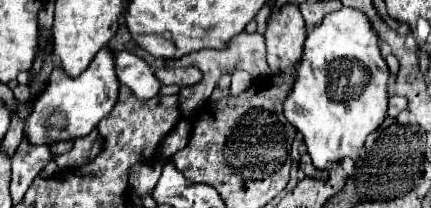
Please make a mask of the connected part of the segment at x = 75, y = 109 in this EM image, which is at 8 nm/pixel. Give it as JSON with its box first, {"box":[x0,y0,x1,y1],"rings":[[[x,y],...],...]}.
{"box":[25,47,119,143],"rings":[[[105,47],[97,53],[91,65],[79,75],[69,77],[59,65],[55,65],[45,93],[33,103],[33,113],[25,121],[25,135],[31,143],[55,143],[63,139],[77,139],[93,131],[101,119],[109,117],[119,95],[119,79],[115,77],[115,53]]]}

